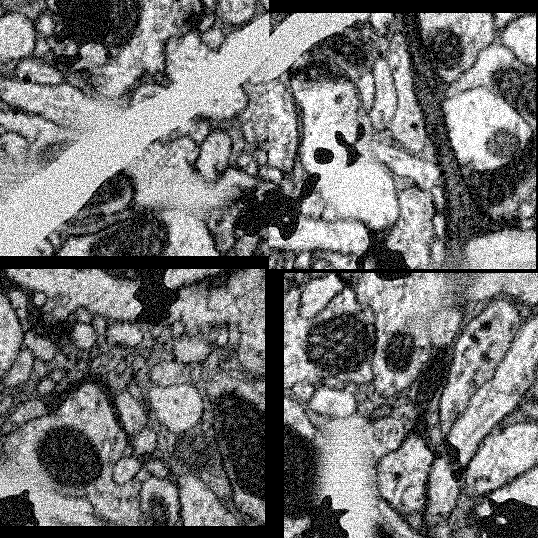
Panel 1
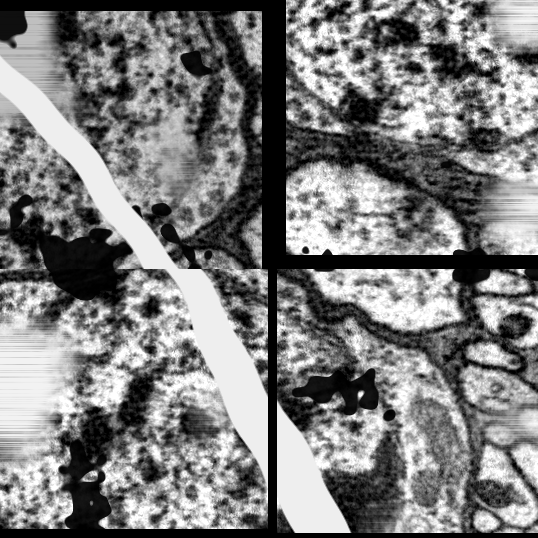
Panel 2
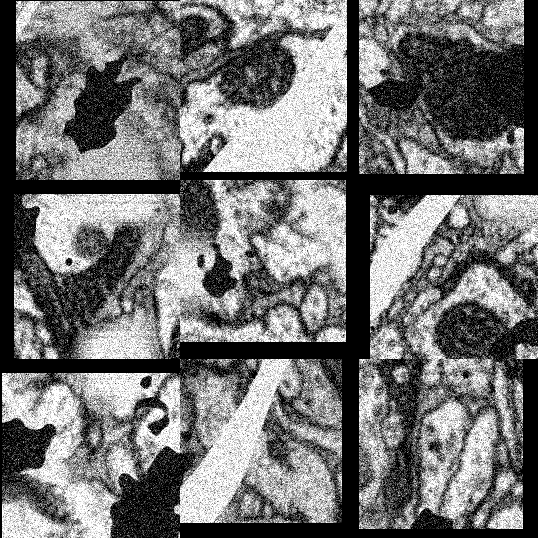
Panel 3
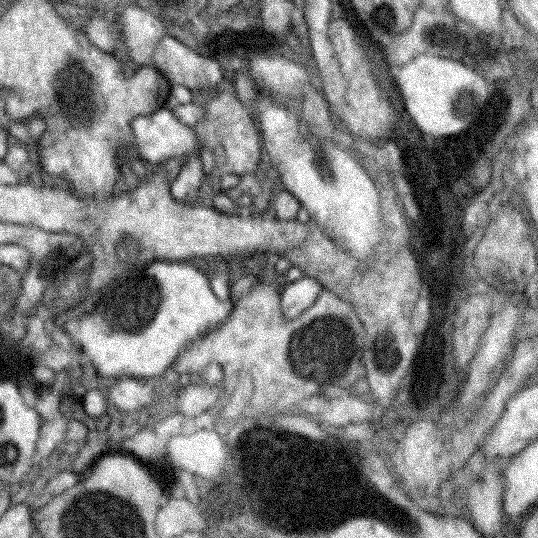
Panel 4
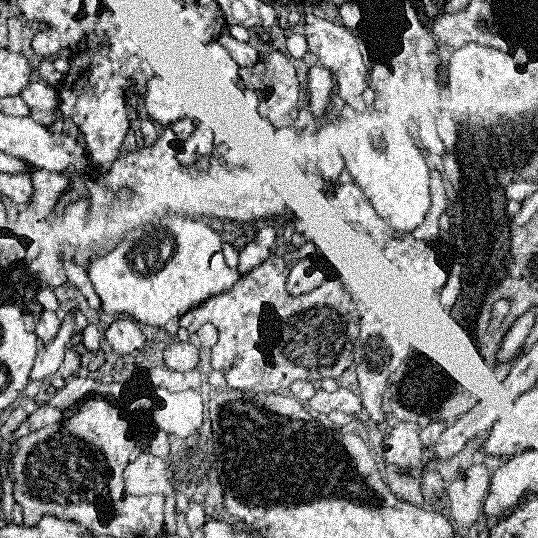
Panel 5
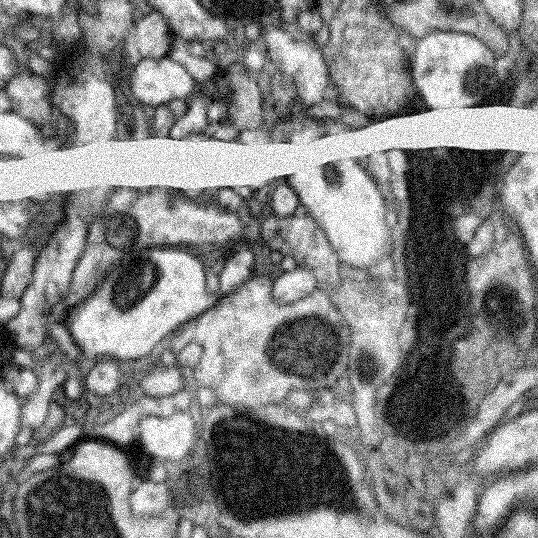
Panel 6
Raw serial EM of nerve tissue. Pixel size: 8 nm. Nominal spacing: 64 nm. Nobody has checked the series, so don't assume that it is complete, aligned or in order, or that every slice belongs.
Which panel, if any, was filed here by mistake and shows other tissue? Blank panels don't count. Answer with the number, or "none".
2

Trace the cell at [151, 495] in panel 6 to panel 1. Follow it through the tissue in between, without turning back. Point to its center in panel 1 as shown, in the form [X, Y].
[127, 467]

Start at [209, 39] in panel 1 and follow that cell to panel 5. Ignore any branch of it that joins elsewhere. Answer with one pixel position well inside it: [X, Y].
[245, 54]

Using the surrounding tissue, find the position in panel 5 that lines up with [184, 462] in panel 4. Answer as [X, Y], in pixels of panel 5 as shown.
[163, 419]

